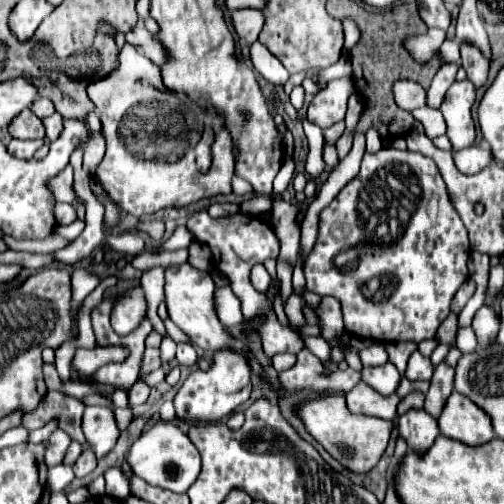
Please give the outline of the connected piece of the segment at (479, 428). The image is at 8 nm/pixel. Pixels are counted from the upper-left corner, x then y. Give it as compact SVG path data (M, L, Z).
M452 391L444 401L438 427L442 435L468 445L488 443L494 437L488 415L458 391Z

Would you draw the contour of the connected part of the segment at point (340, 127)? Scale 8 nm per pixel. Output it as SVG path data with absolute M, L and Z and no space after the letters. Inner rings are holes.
M340 121L340 123L336 123L336 125L332 125L332 127L328 127L324 131L324 141L330 143L330 145L334 145L342 133L344 133L344 123Z

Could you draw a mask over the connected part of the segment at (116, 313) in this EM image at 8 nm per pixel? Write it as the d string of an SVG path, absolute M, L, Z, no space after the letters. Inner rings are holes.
M140 285L128 289L112 307L112 327L116 333L126 335L130 333L146 315L146 299L144 299L144 291Z

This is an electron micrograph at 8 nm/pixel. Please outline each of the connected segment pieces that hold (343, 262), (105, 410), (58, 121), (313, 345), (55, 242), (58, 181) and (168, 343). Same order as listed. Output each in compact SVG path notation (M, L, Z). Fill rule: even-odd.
M384 147L376 153L364 153L360 173L336 195L336 199L322 209L320 213L320 225L318 225L318 239L314 243L314 249L308 253L304 263L304 277L306 277L306 289L320 295L320 297L336 297L342 305L344 315L344 329L350 331L354 337L360 339L376 339L376 341L414 341L420 343L424 339L434 339L440 323L448 317L448 305L456 289L468 279L468 257L470 257L470 245L466 229L458 217L458 213L448 205L448 193L444 189L444 181L440 177L440 171L436 167L426 167L424 163L418 163L420 155L412 151L398 151L394 147Z
M86 407L82 417L82 431L86 441L94 447L96 457L104 457L118 441L120 431L114 421L112 407Z
M54 113L54 115L46 117L42 123L44 123L44 129L46 129L46 137L48 137L50 141L58 139L58 135L60 135L60 131L62 131L62 117L60 117L58 113Z
M306 337L306 347L322 361L322 363L328 363L332 359L332 349L330 345L322 339L322 337Z
M6 235L4 241L14 251L32 251L32 253L50 253L50 251L64 247L64 239L58 235L50 235L48 239L42 239L42 241L16 241ZM60 241L62 241L62 245L60 245Z
M68 164L63 171L50 179L48 187L57 201L68 203L76 209L78 216L76 221L84 221L86 208L73 190L73 175L73 168Z
M164 335L162 337L162 345L160 345L160 351L162 351L162 361L170 361L174 355L176 355L176 343L172 341L172 337Z

